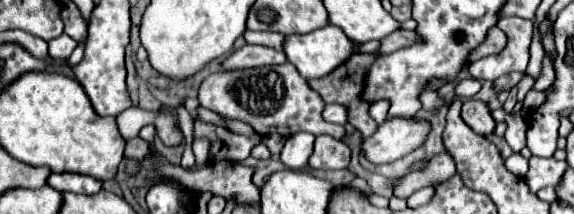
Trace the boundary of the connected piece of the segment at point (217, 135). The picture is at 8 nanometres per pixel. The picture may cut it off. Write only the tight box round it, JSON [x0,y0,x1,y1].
[194,120,262,162]

